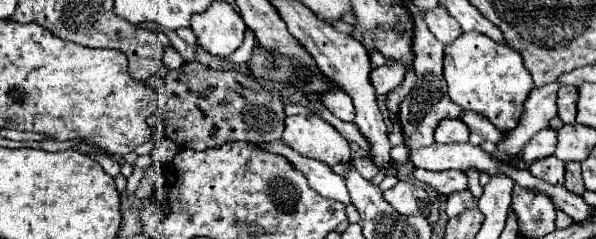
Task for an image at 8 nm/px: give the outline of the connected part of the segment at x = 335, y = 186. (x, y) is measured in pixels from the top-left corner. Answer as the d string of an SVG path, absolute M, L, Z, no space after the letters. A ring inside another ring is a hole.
M270 141L270 143L254 143L258 149L268 151L268 153L276 153L286 157L286 161L290 161L294 165L294 169L302 171L302 175L306 175L308 185L318 191L322 197L334 199L334 201L342 201L344 205L350 203L350 195L346 189L346 181L344 177L332 173L332 169L320 161L302 157L300 153L296 153L294 149L290 149L286 143L282 141Z

